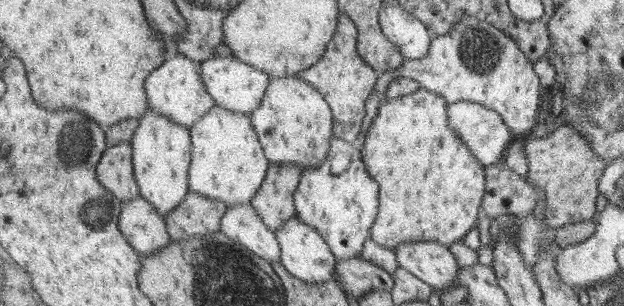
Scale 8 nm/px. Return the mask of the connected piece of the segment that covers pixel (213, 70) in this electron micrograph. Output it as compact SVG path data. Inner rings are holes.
M233 55L215 56L201 63L200 67L201 77L204 78L207 89L216 102L216 107L223 107L223 109L229 109L235 113L252 115L256 112L263 103L269 84L272 83L271 75L255 69Z

